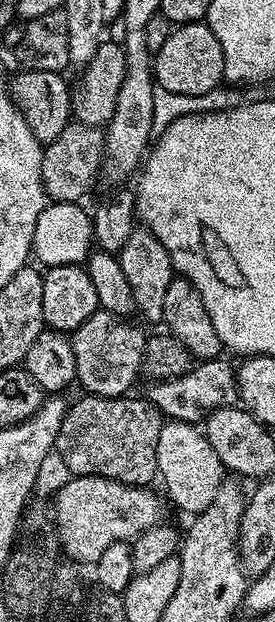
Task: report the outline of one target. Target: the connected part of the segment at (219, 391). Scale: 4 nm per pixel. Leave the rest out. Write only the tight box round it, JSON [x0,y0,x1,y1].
[146,358,237,425]

